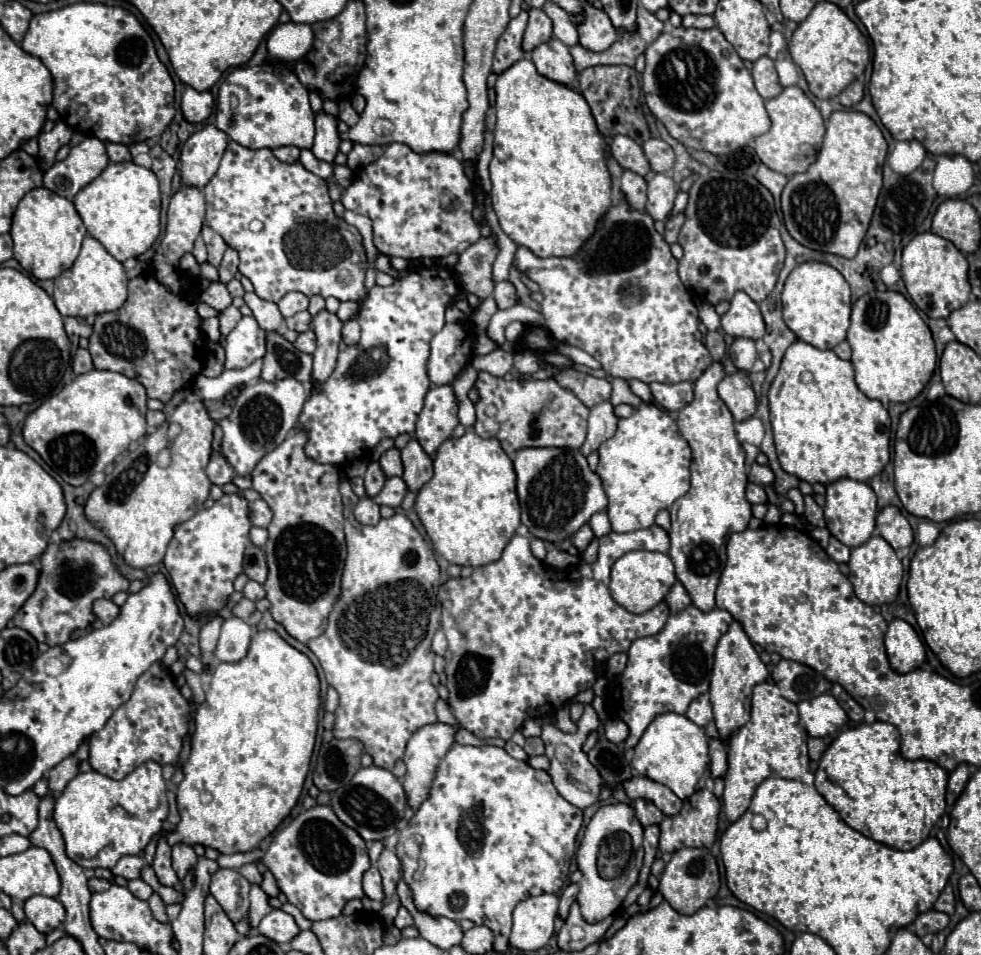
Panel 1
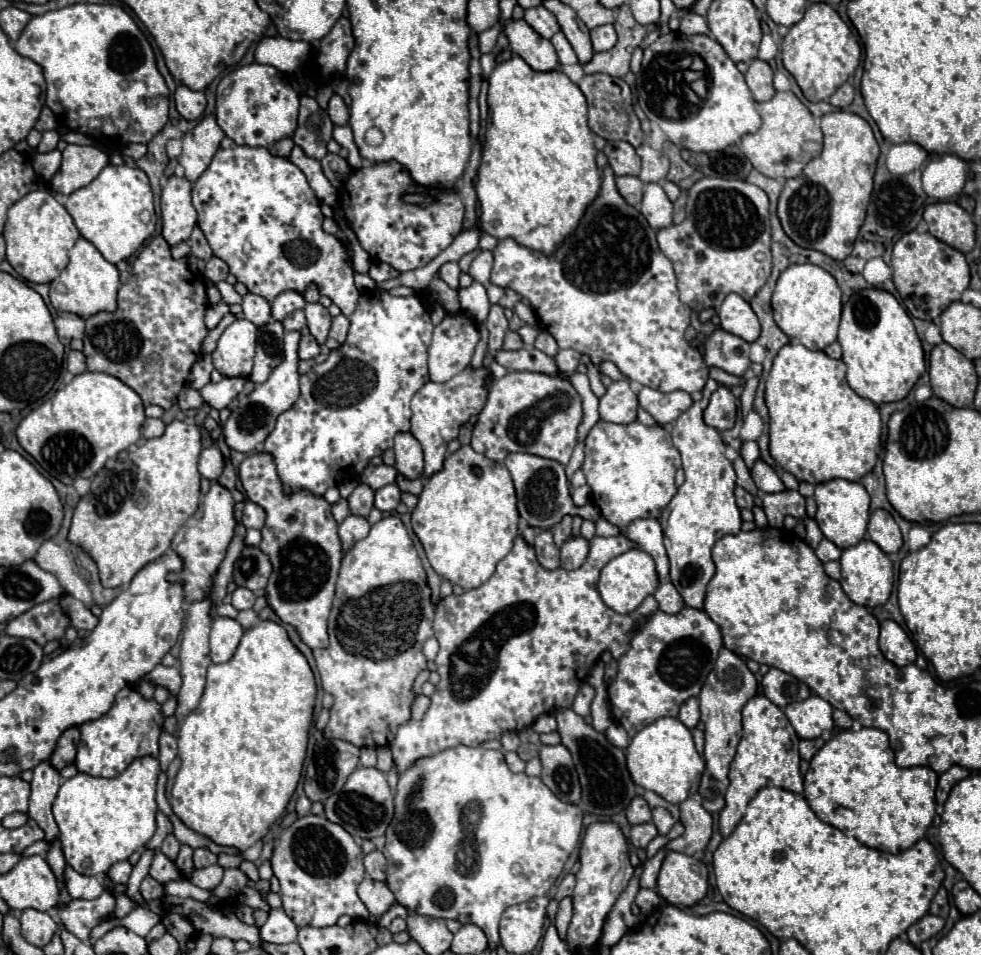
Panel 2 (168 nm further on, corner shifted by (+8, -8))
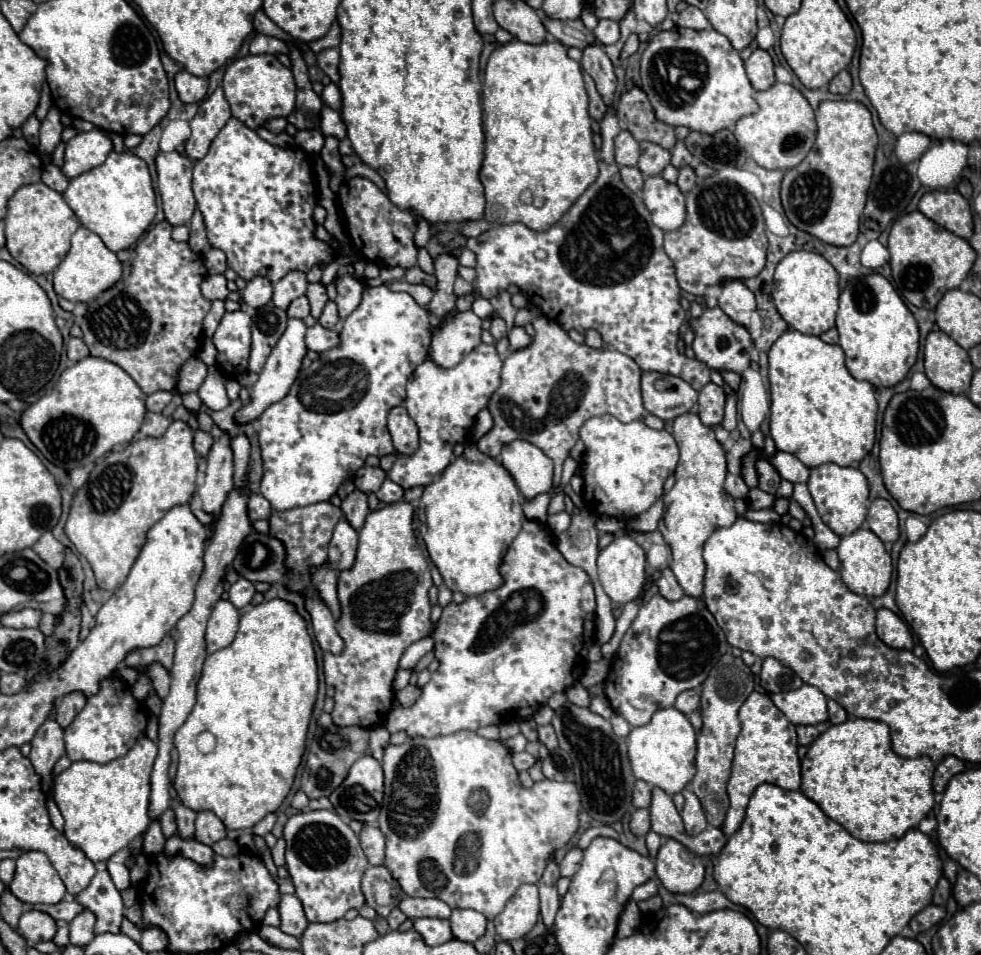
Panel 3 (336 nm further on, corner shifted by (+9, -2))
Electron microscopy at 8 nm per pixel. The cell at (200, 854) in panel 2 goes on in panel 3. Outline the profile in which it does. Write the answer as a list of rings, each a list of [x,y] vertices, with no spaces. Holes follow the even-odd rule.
[[[199,812],[195,820],[195,840],[207,846],[213,846],[221,838],[227,836],[223,822],[213,812]]]

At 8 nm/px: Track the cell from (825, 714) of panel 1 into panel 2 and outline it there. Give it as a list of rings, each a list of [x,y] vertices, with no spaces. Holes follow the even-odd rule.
[[[812,694],[806,700],[788,704],[784,708],[784,712],[786,712],[790,724],[794,726],[796,734],[806,740],[818,738],[824,730],[832,730],[832,726],[834,726],[832,706],[816,694]]]

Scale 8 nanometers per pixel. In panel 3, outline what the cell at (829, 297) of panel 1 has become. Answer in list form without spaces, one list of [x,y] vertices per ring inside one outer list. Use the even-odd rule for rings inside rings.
[[[791,252],[775,270],[773,302],[781,318],[797,332],[821,336],[835,326],[837,302],[839,302],[839,274],[835,268],[817,252]]]

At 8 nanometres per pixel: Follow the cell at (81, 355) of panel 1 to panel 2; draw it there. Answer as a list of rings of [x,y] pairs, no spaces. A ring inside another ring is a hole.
[[[70,350],[70,354],[68,354],[68,370],[72,374],[82,374],[86,370],[86,358],[84,358],[82,352]]]

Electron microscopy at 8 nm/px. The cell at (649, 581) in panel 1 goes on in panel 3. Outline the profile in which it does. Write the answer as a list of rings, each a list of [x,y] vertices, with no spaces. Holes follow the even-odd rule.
[[[631,536],[615,538],[599,552],[599,582],[615,604],[635,600],[645,584],[645,552]]]

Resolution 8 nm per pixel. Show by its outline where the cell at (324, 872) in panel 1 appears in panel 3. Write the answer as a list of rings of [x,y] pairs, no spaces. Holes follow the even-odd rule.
[[[303,810],[287,820],[283,838],[287,842],[285,868],[309,922],[335,922],[347,910],[359,910],[365,904],[359,884],[367,868],[367,858],[355,832],[337,814],[331,810]]]

